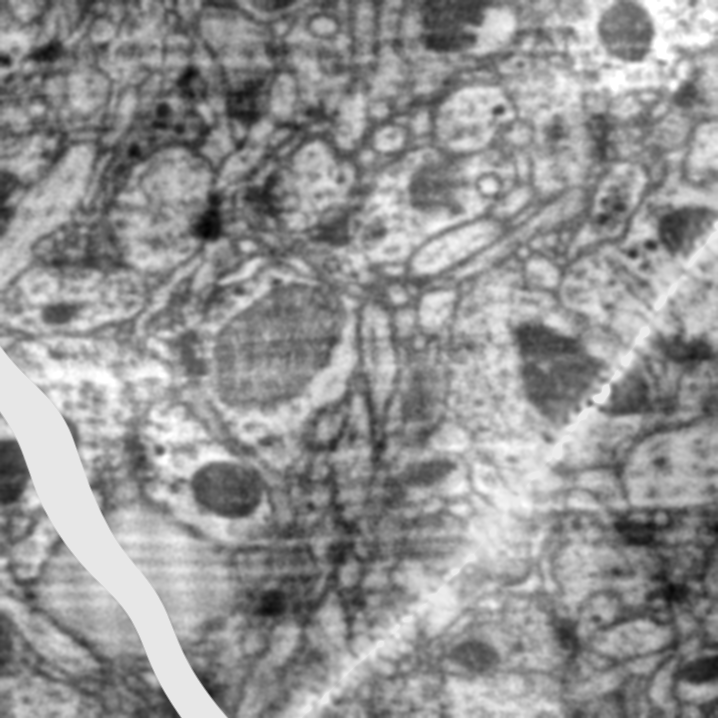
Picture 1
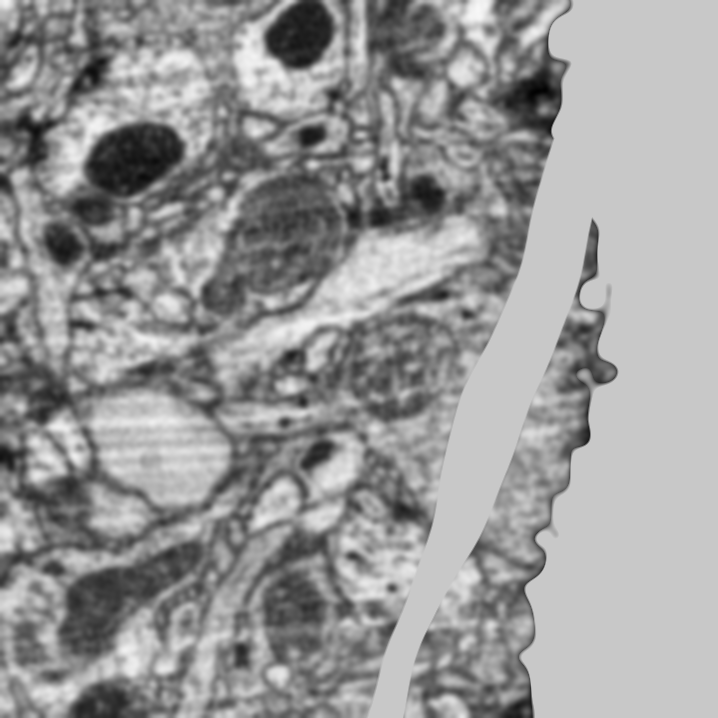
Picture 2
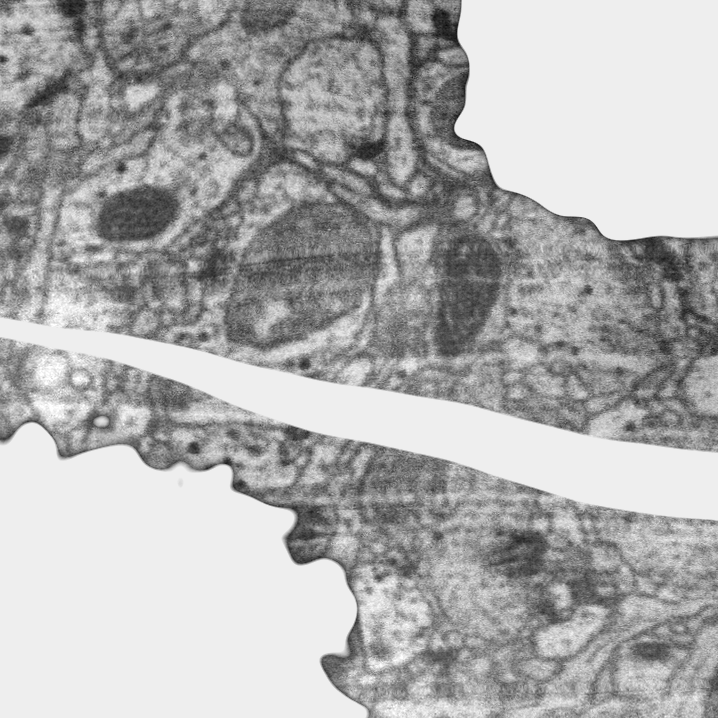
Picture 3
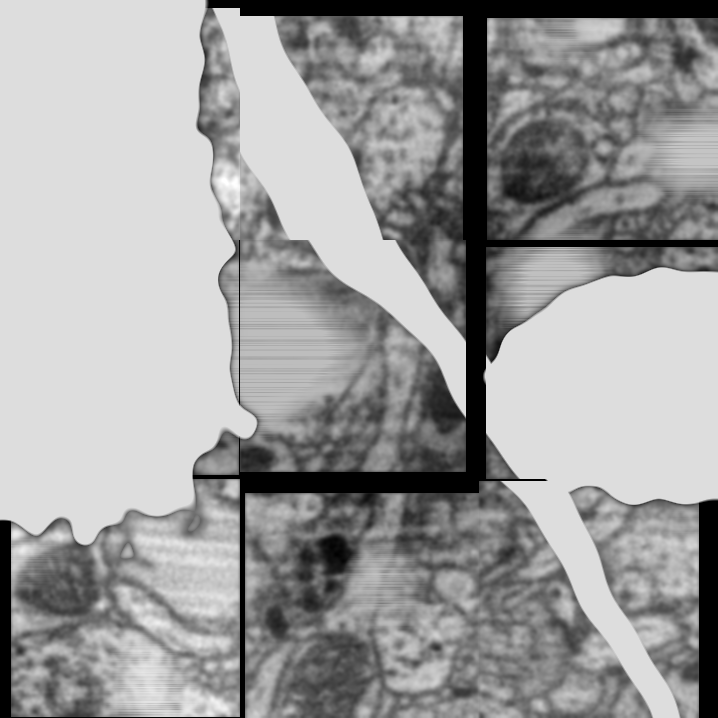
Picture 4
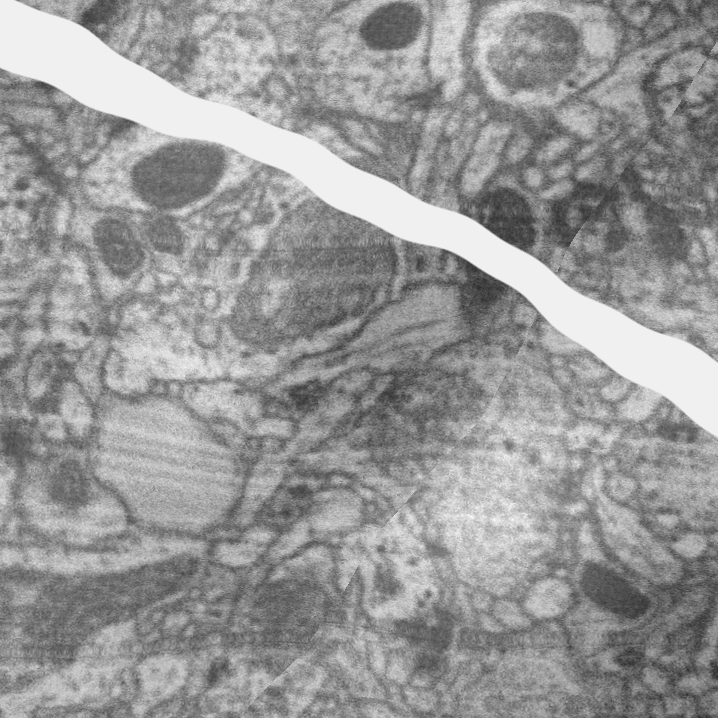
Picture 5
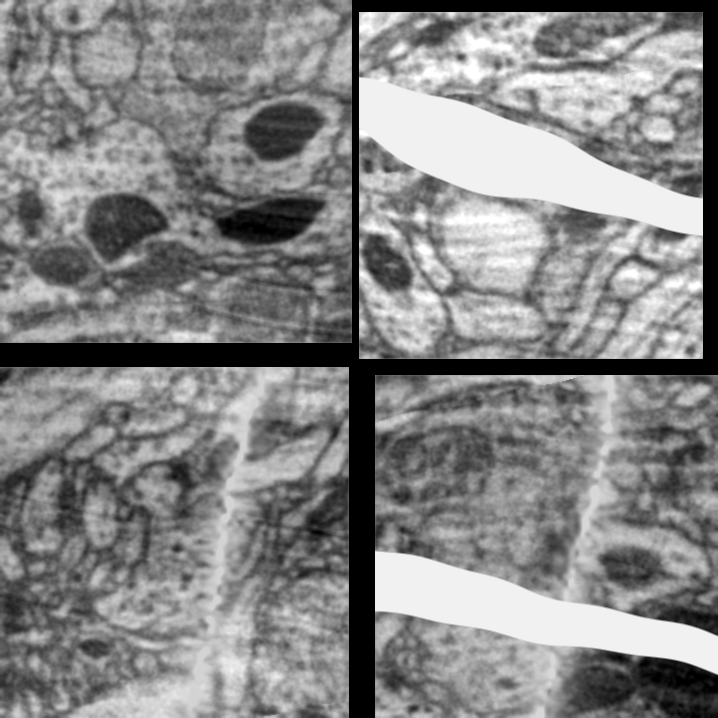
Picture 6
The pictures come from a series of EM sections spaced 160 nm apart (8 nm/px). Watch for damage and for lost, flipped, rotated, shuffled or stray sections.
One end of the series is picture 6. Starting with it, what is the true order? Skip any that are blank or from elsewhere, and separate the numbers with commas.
6, 2, 5, 3, 4, 1

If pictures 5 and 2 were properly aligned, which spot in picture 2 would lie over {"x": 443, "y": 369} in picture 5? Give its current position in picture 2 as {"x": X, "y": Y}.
{"x": 404, "y": 319}

